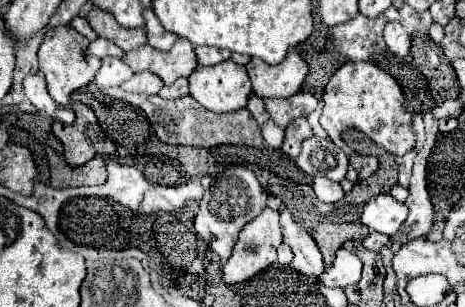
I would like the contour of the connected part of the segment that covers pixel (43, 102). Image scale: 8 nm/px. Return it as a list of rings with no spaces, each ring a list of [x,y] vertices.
[[[34,73],[34,75],[28,75],[24,79],[24,93],[40,113],[44,113],[44,115],[48,115],[48,117],[52,117],[56,121],[62,121],[62,123],[74,123],[74,111],[70,107],[58,105],[48,95],[46,81],[44,81],[42,73]]]

